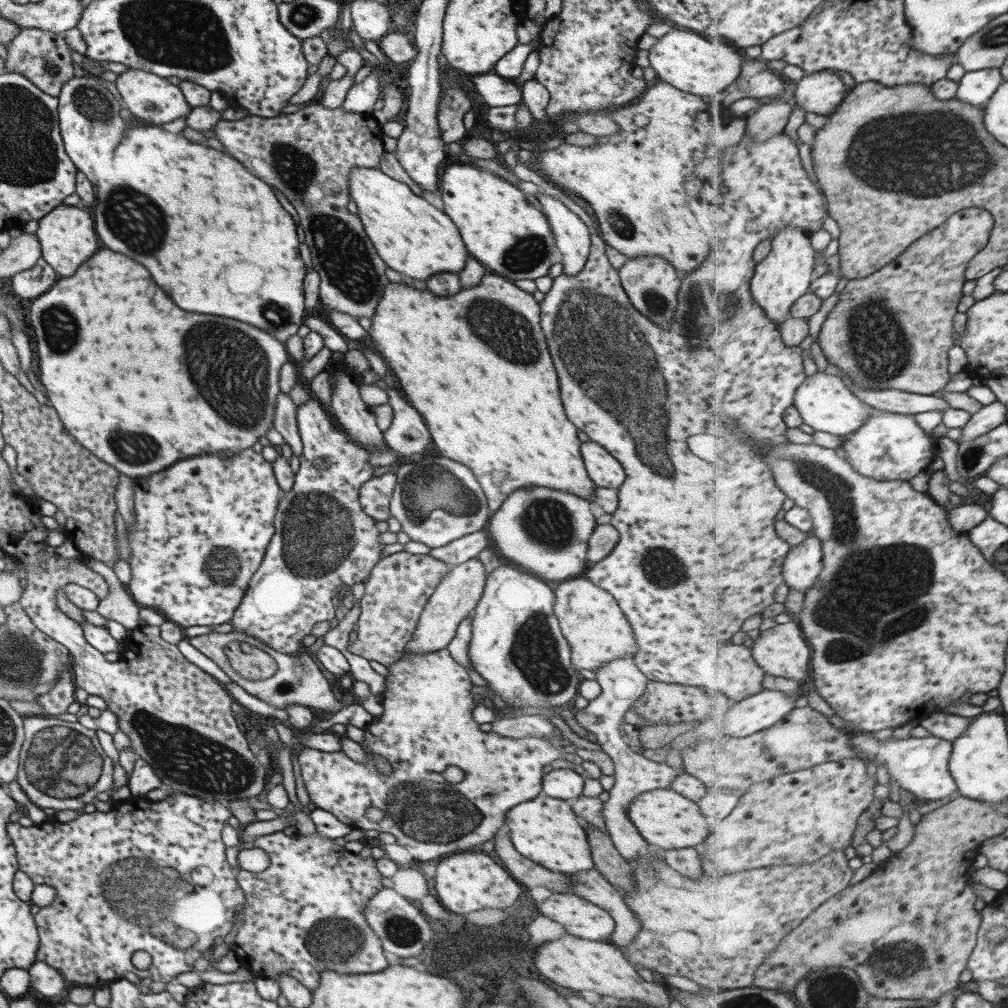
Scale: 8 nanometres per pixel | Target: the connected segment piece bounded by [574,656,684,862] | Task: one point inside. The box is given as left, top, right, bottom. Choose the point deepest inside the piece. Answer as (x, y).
(621, 682)

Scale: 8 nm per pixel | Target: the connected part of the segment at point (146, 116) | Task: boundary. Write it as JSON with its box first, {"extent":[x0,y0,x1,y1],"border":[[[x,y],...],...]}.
{"extent":[114,68,192,127],"border":[[[129,68],[122,74],[118,74],[114,84],[115,90],[121,97],[123,108],[127,109],[131,115],[158,127],[176,118],[187,116],[192,109],[185,103],[178,85],[173,85],[167,79],[151,75],[149,72]]]}

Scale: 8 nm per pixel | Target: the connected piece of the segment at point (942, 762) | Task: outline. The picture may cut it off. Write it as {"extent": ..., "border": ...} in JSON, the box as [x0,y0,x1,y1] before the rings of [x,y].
{"extent":[852,733,958,802],"border":[[[852,733],[854,748],[860,752],[859,758],[873,761],[876,766],[886,766],[890,778],[897,782],[898,786],[913,794],[914,797],[926,802],[941,800],[957,792],[958,784],[950,771],[950,758],[954,751],[954,743],[943,740],[935,735],[928,737],[908,737],[899,739],[891,737],[886,741],[877,740],[867,733]]]}

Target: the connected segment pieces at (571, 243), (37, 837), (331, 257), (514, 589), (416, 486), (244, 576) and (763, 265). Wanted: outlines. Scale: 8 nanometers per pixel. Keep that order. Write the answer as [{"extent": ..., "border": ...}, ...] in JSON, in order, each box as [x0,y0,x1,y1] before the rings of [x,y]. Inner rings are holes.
[{"extent":[536,191,590,276],"border":[[[540,191],[536,199],[546,216],[554,245],[561,253],[561,270],[564,275],[573,276],[583,268],[590,247],[588,228],[579,216],[552,196]]]},{"extent":[6,792,244,987],"border":[[[173,792],[160,802],[134,797],[129,802],[115,803],[107,812],[94,810],[91,813],[82,813],[66,823],[49,820],[46,823],[26,827],[21,826],[18,822],[9,821],[6,824],[6,833],[14,846],[18,869],[24,872],[35,885],[46,884],[56,890],[54,899],[33,915],[39,941],[34,958],[55,968],[63,978],[71,982],[94,987],[121,979],[126,972],[133,972],[140,980],[150,978],[153,981],[159,980],[159,982],[167,983],[172,982],[174,977],[181,972],[193,971],[193,962],[208,956],[210,948],[215,946],[213,939],[216,936],[223,937],[231,930],[235,911],[241,911],[244,903],[244,894],[237,884],[235,871],[225,861],[226,847],[220,837],[221,828],[225,826],[231,815],[230,809],[225,803],[208,803],[203,799],[195,798],[195,796]],[[136,950],[143,950],[151,956],[151,965],[147,969],[139,970],[131,965],[131,954]]]},{"extent":[211,102,387,318],"border":[[[319,102],[301,110],[271,118],[247,115],[237,120],[219,119],[211,129],[214,144],[243,164],[253,176],[279,190],[293,206],[299,224],[305,234],[311,262],[319,274],[318,297],[327,310],[343,312],[358,318],[370,318],[383,294],[387,278],[383,270],[386,264],[377,256],[374,246],[363,230],[356,214],[349,213],[345,206],[349,202],[348,177],[353,168],[377,168],[379,157],[385,152],[381,141],[381,125],[369,113],[345,113],[341,107],[327,109]]]},{"extent":[467,563,581,708],"border":[[[511,563],[500,564],[484,578],[484,588],[471,614],[471,638],[467,645],[467,658],[473,670],[487,682],[493,694],[503,700],[503,704],[513,704],[517,708],[549,708],[561,706],[573,700],[576,688],[581,682],[580,674],[569,660],[569,646],[561,634],[558,620],[553,612],[553,585],[525,574],[525,571]]]},{"extent":[389,456,491,549],"border":[[[424,456],[396,471],[396,483],[389,501],[390,516],[401,526],[409,542],[433,549],[461,536],[478,532],[491,516],[476,476],[464,464],[445,457]]]},{"extent":[125,448,280,627],"border":[[[251,448],[243,449],[231,456],[226,457],[213,453],[207,456],[197,455],[191,458],[181,459],[170,464],[159,472],[147,476],[135,477],[133,482],[133,528],[127,532],[127,544],[129,545],[129,567],[131,582],[126,584],[125,590],[141,607],[155,609],[162,613],[167,621],[174,622],[180,627],[188,626],[217,626],[230,622],[233,611],[238,607],[242,595],[247,591],[248,583],[252,575],[260,565],[269,540],[274,534],[273,517],[277,511],[280,499],[280,488],[275,480],[272,463],[261,457],[261,453],[254,452]]]},{"extent":[751,227,819,326],"border":[[[787,227],[773,235],[771,246],[770,253],[756,263],[751,290],[754,299],[765,309],[770,320],[781,326],[791,318],[794,304],[811,292],[819,252],[811,246],[809,234],[799,227]]]}]

